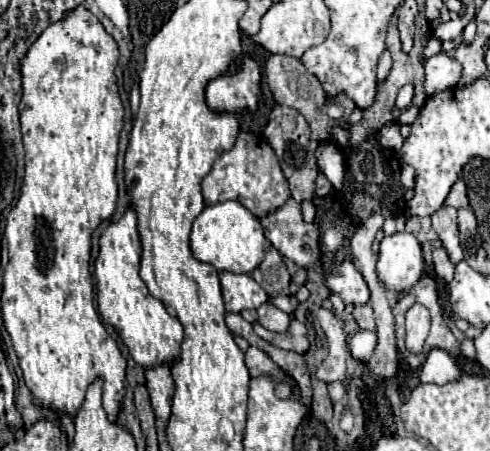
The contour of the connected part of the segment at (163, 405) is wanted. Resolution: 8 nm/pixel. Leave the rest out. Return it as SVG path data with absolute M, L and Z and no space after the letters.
M162 365L156 369L146 371L146 387L150 393L150 405L156 417L164 423L168 423L170 407L172 407L172 395L174 395L174 381L170 375L170 367Z

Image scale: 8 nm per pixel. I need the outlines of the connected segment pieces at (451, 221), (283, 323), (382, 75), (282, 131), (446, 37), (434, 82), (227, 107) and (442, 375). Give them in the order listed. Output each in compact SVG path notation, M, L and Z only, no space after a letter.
M442 207L431 215L432 227L438 233L442 247L446 249L450 261L456 265L464 259L460 241L458 241L458 213L454 207Z
M266 301L264 307L258 309L258 323L270 331L286 331L290 317L278 307L272 307L270 301Z
M384 51L384 53L380 55L380 61L378 61L378 83L382 83L382 81L388 77L390 67L392 67L392 57L390 57L388 51Z
M276 105L270 111L268 123L264 127L264 137L270 141L272 149L276 151L278 159L280 159L280 167L290 183L290 191L292 197L296 201L304 201L304 199L312 199L314 195L314 181L318 175L318 165L316 165L316 149L312 149L312 137L310 137L310 127L306 123L306 119L290 107L284 105Z
M456 19L456 21L448 21L448 23L440 23L436 29L434 29L434 35L436 35L436 39L440 39L440 41L454 41L454 39L458 39L460 35L462 35L462 29L466 27L466 21L462 21L462 19Z
M438 53L424 63L424 91L428 97L452 89L458 85L462 75L462 65L456 59L448 57L446 53Z
M246 57L234 75L220 75L206 87L206 101L214 111L240 113L242 109L260 103L260 67L254 59Z
M432 349L426 363L420 369L420 381L422 383L446 385L446 383L458 381L460 373L462 373L460 367L456 365L456 361L446 351Z

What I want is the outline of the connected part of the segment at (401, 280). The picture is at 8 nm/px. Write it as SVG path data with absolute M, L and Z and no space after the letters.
M408 231L384 237L376 263L378 279L394 295L402 295L422 277L424 259L422 247Z

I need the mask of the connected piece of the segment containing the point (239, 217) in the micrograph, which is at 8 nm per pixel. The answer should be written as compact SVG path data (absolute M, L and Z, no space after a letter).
M224 201L206 205L194 219L190 233L190 249L198 261L214 265L218 271L252 273L264 257L264 231L260 219L254 217L240 201Z

